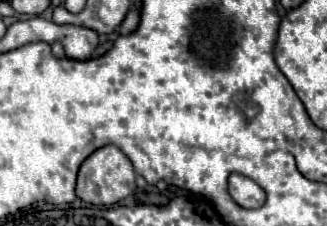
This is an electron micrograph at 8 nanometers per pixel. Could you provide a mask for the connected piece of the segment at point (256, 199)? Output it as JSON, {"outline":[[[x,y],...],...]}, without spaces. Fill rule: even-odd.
{"outline":[[[244,175],[228,177],[228,193],[234,199],[234,203],[244,209],[256,209],[256,207],[264,205],[264,199],[266,199],[264,189],[256,181],[252,181]]]}

